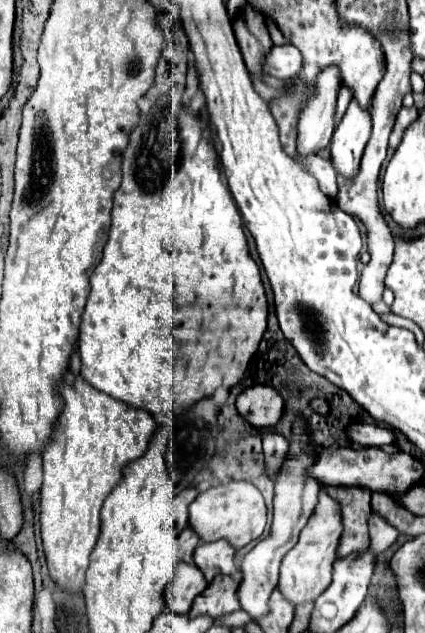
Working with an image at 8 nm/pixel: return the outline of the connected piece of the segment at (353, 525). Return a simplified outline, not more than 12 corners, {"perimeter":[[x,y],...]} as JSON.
{"perimeter":[[326,489],[340,503],[338,557],[370,545],[368,489]]}

